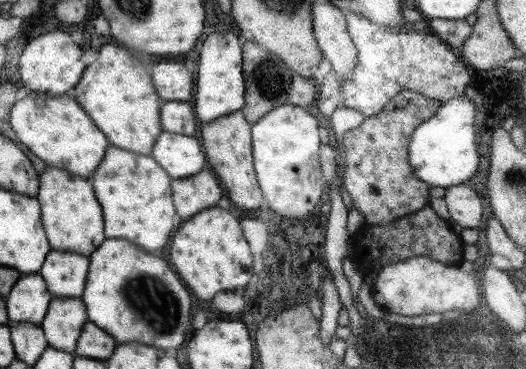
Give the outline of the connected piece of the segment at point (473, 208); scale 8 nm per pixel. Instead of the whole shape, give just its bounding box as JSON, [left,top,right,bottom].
[444,184,482,229]

